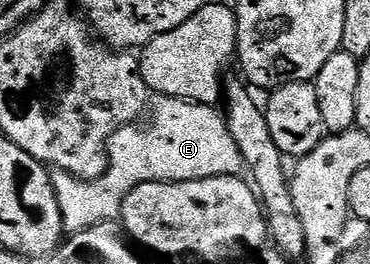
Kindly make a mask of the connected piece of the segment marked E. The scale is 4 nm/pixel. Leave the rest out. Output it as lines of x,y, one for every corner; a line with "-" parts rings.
156,97
150,103
151,115
149,123
130,123
113,133
108,142
108,168
102,177
79,179
69,171
56,169
51,172
64,229
69,236
119,220
126,193
143,183
177,183
218,175
239,176
245,170
242,153
238,145
234,145
234,137
230,137
228,122
215,106
192,103
188,99

